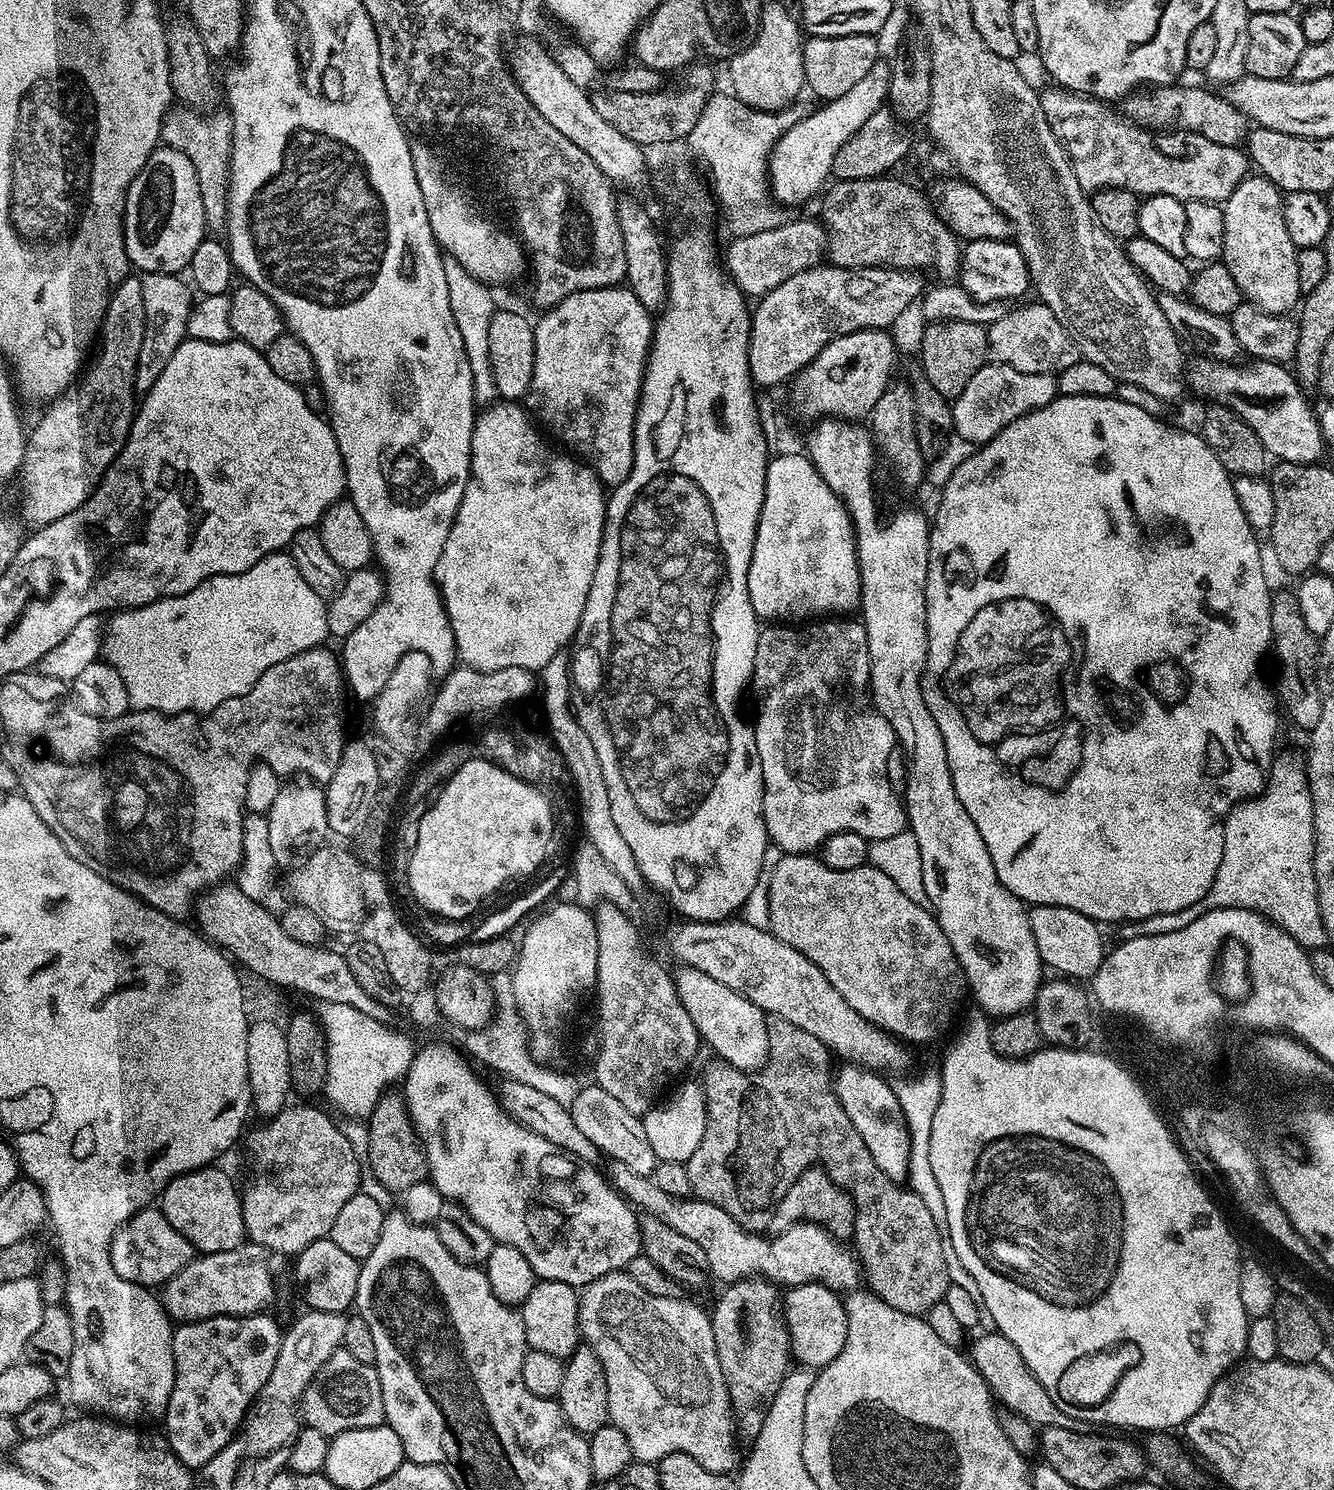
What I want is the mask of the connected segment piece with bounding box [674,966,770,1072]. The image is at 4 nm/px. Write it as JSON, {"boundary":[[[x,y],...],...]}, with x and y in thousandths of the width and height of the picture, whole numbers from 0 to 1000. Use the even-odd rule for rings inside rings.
{"boundary":[[[507,649],[505,658],[508,670],[514,681],[517,681],[517,686],[520,686],[525,699],[530,703],[531,701],[540,708],[537,709],[542,713],[557,719],[569,719],[575,715],[577,711],[576,707],[577,685],[571,677],[561,672],[556,667],[551,666],[546,662],[525,653],[523,650]]]}

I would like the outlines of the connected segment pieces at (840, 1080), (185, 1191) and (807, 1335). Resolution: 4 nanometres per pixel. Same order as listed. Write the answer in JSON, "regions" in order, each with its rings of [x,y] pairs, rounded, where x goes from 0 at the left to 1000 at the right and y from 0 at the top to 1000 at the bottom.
{"regions":[[[[630,713],[625,719],[627,736],[628,740],[631,740],[631,745],[634,745],[634,750],[637,750],[646,766],[649,766],[649,772],[652,772],[652,777],[655,777],[658,785],[661,785],[664,791],[678,793],[681,791],[682,783],[681,752],[676,748],[671,730],[668,727],[665,728],[660,722],[662,721],[642,714]]],[[[163,783],[146,784],[144,787],[138,787],[136,789],[131,789],[118,803],[118,810],[124,817],[136,828],[148,841],[169,840],[175,839],[180,835],[184,834],[183,818],[181,817],[181,809],[180,809],[181,801],[174,795],[174,792]]],[[[602,862],[590,865],[586,870],[586,883],[591,890],[592,910],[597,916],[614,919],[631,909],[634,901],[634,879],[633,872],[624,865],[618,862]]]]}

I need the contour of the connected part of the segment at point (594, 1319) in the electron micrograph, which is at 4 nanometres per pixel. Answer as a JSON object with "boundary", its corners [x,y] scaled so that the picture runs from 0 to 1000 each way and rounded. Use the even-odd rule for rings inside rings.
{"boundary":[[[470,853],[458,854],[451,858],[448,858],[445,862],[440,862],[434,868],[435,871],[435,895],[437,901],[442,902],[448,909],[448,914],[451,914],[451,919],[454,919],[454,933],[456,934],[456,952],[461,958],[469,962],[469,968],[472,968],[472,973],[475,978],[480,981],[493,981],[499,979],[499,976],[517,976],[520,981],[529,984],[533,988],[542,988],[549,989],[552,987],[552,969],[553,970],[553,962],[552,954],[549,949],[547,936],[544,933],[544,925],[541,925],[541,917],[538,911],[538,906],[535,903],[535,893],[534,892],[534,884],[528,881],[519,872],[509,872],[509,869],[491,870],[484,866]]]}

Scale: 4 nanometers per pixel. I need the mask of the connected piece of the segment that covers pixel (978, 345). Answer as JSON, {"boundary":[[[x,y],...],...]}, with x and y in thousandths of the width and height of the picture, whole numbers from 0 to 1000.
{"boundary":[[[702,215],[695,218],[690,228],[690,244],[693,246],[692,254],[703,262],[708,268],[713,270],[724,262],[724,256],[733,251],[733,248],[741,242],[741,221],[737,217],[730,216],[715,216]]]}

